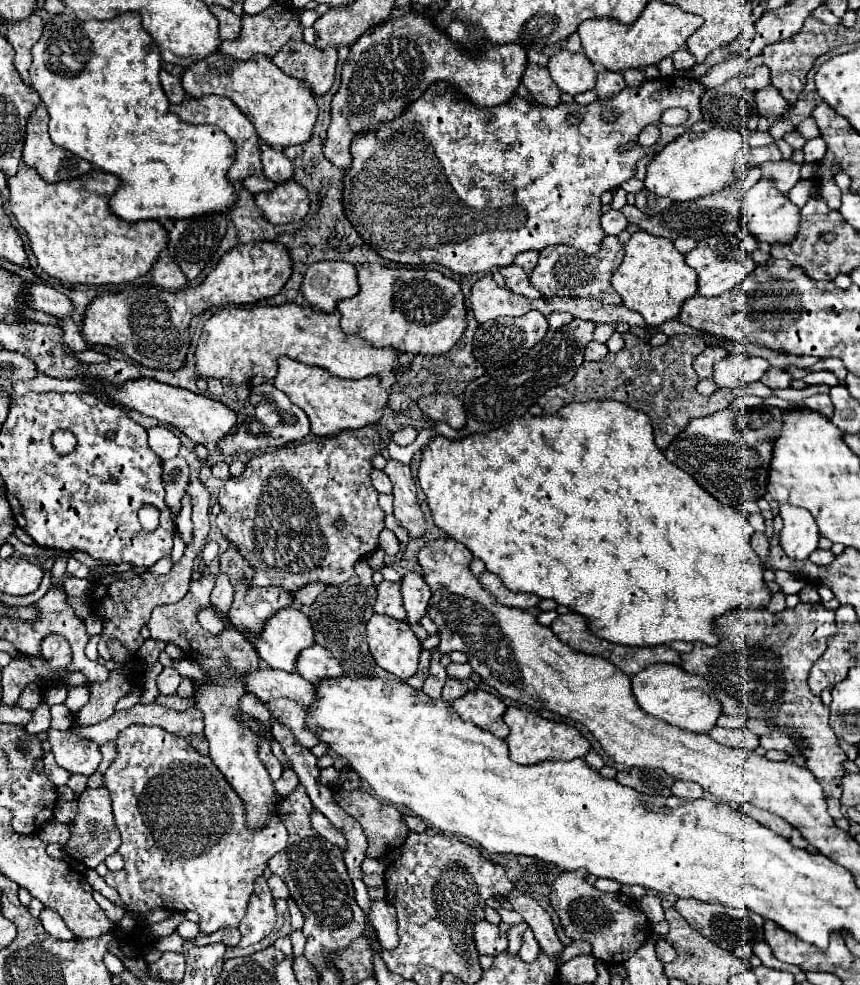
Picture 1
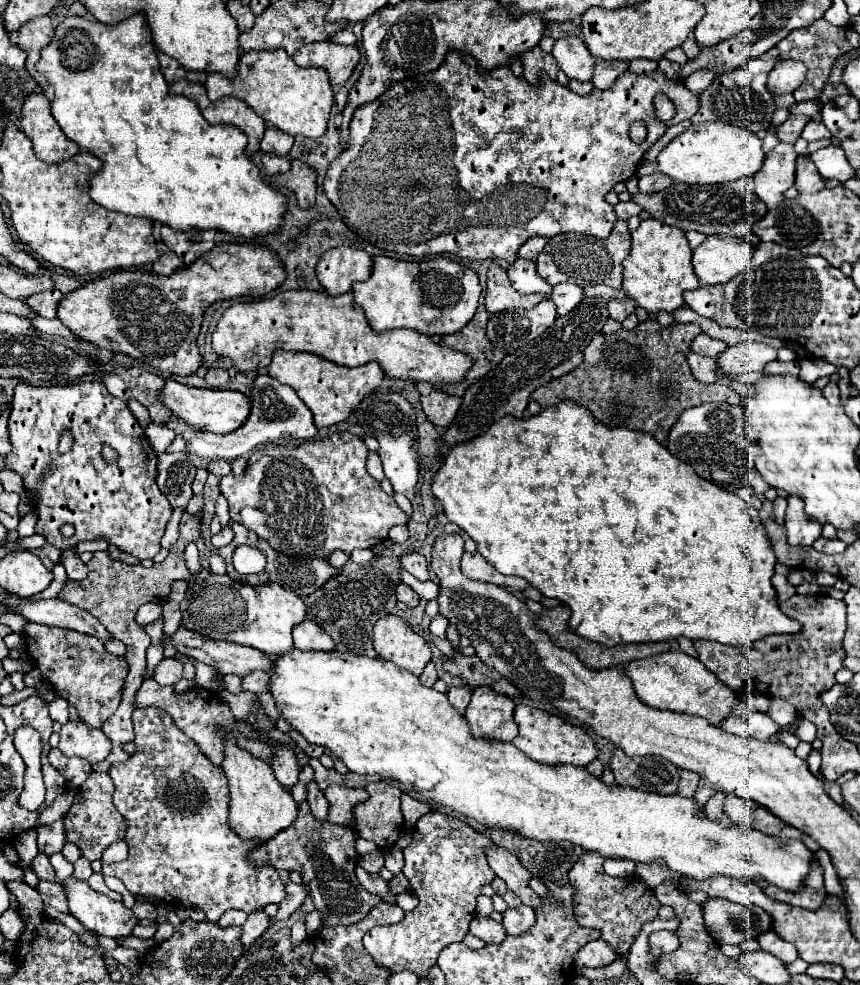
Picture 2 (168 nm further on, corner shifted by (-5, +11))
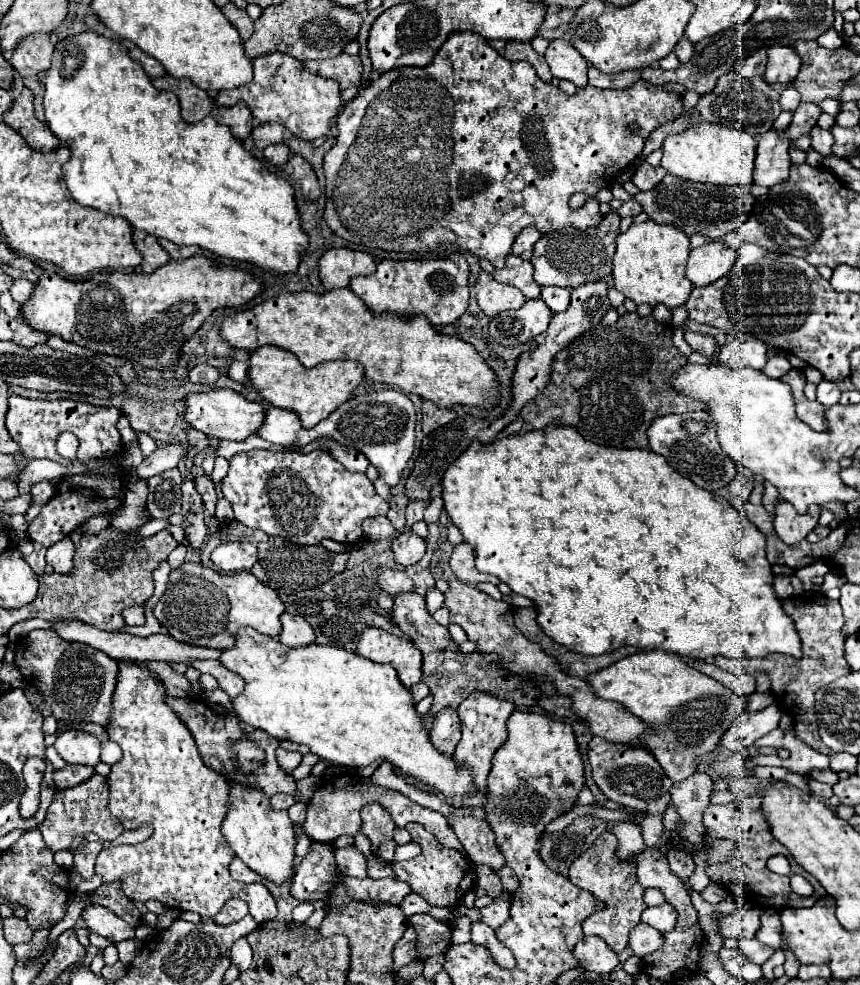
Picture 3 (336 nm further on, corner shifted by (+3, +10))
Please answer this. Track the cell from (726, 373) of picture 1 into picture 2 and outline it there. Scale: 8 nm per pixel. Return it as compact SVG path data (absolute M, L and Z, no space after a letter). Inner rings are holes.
M739 342L729 346L717 356L717 364L725 374L747 374L761 372L763 366L777 358L777 350L763 342Z

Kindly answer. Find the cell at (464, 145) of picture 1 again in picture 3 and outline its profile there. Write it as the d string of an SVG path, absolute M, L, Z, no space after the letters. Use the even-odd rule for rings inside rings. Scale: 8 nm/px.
M453 33L439 49L439 53L433 57L433 61L425 67L399 67L393 71L381 73L375 81L371 81L363 91L349 101L339 117L337 117L337 143L331 147L331 151L323 159L325 167L325 195L327 195L327 207L325 207L325 223L329 229L339 235L341 239L363 245L371 249L371 201L389 201L389 251L395 253L427 253L437 251L439 247L457 247L473 253L479 259L489 259L495 269L501 269L505 265L505 259L511 251L511 245L515 237L521 233L523 227L535 225L541 233L551 233L565 227L577 227L577 229L589 229L597 227L603 219L599 213L599 201L595 199L595 193L601 187L613 185L621 173L627 169L627 165L641 155L647 137L661 125L677 119L683 113L683 99L677 93L669 93L663 87L655 87L643 79L639 79L629 89L595 89L591 85L579 89L575 95L563 93L559 87L553 87L551 83L545 83L537 79L533 67L525 61L507 61L501 57L481 35L475 33ZM357 147L357 159L349 159L349 151ZM573 193L587 193L589 201L581 209L569 207L569 197Z

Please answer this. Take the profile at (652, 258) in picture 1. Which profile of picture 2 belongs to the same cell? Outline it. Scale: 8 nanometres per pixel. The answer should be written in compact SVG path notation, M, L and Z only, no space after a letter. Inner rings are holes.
M643 220L635 232L631 232L631 254L623 260L623 290L637 306L649 314L661 310L675 312L683 306L683 292L699 288L699 280L691 266L691 248L687 238L675 226L667 226L659 220Z

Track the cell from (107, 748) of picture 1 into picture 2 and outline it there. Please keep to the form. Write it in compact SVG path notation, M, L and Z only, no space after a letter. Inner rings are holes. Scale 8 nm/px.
M183 514L181 516L181 524L179 524L179 540L173 544L173 548L169 550L169 556L161 562L161 564L153 564L151 568L143 568L143 566L131 566L125 562L117 562L113 560L107 552L93 552L89 566L89 574L85 580L81 582L73 582L69 580L63 594L59 594L61 600L67 600L69 604L75 604L79 608L85 608L87 612L91 612L107 630L115 640L121 640L127 648L125 652L125 660L129 664L129 676L125 680L125 688L123 688L123 700L119 704L119 708L115 710L115 714L103 724L103 732L105 736L109 736L113 748L107 756L107 760L111 764L123 762L129 758L129 754L123 750L123 744L133 742L135 734L133 734L133 722L131 722L131 712L133 712L133 698L135 692L139 690L143 676L145 676L145 650L149 646L149 636L147 632L137 624L135 620L135 612L139 610L141 604L145 602L157 602L163 604L167 600L167 596L171 594L173 582L177 580L185 580L189 582L191 574L185 566L183 560L183 550L189 542L197 542L201 538L201 526L203 526L203 514Z

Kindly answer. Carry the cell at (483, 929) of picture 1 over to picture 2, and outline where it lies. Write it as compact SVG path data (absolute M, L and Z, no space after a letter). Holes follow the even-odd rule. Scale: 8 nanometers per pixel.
M479 914L473 916L473 920L469 924L469 932L473 936L481 938L485 944L499 944L507 936L505 928L499 922L495 922L489 916L479 916Z

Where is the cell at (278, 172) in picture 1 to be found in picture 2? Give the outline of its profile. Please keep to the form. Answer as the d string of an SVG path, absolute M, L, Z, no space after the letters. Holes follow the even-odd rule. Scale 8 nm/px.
M269 126L265 130L263 140L261 140L261 150L265 154L271 152L271 154L277 154L277 156L287 156L289 150L291 150L291 146L293 146L293 136L281 132L275 126Z

